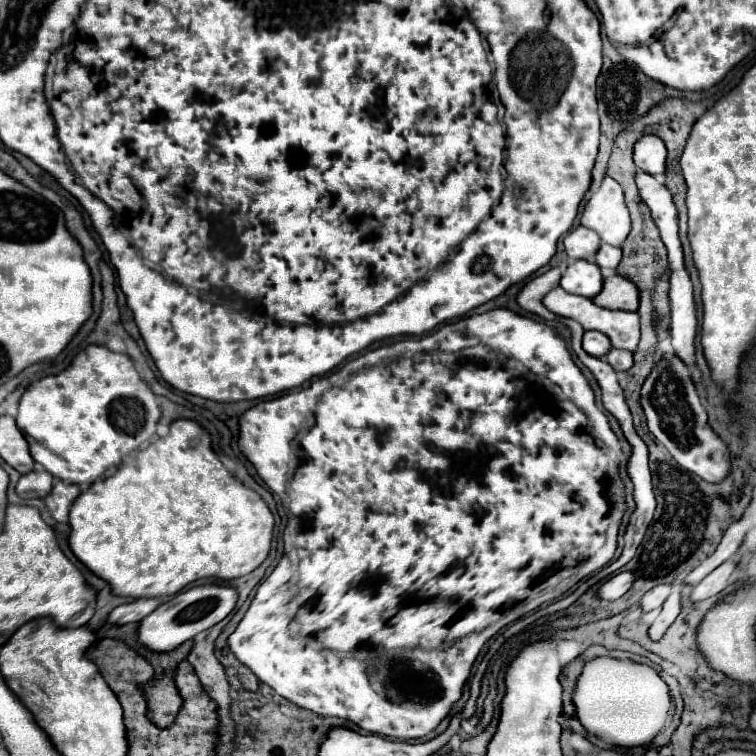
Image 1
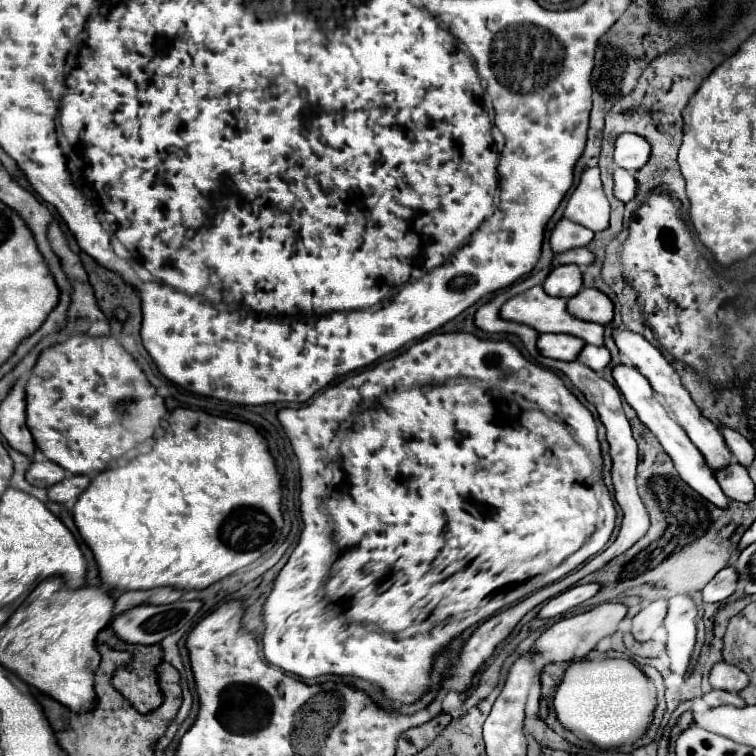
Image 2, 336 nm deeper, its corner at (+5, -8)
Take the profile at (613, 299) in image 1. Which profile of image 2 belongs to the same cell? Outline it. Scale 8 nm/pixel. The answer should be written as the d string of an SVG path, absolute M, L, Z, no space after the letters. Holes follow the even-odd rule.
M582 288L574 298L570 298L568 310L580 320L598 324L608 324L614 318L614 306L610 298L594 288Z

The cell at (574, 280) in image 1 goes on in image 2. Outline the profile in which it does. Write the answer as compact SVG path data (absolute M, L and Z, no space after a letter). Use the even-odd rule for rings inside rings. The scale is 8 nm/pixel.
M560 264L560 266L552 268L552 272L548 274L542 288L550 296L572 298L582 290L582 282L584 282L582 270L576 264Z

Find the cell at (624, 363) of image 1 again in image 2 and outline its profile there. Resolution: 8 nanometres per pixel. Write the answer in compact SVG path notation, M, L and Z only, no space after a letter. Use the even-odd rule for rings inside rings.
M586 344L584 350L582 350L582 354L578 356L578 360L584 362L586 366L590 366L590 368L596 370L596 372L602 372L602 370L610 364L610 352L608 352L608 348L604 348L604 346L598 348L598 346Z

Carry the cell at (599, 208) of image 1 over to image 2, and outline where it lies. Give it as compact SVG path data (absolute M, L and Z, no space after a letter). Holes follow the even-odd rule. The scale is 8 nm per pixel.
M590 168L582 174L580 184L566 204L564 216L576 224L590 228L592 232L602 232L608 228L610 202L602 190L598 168Z

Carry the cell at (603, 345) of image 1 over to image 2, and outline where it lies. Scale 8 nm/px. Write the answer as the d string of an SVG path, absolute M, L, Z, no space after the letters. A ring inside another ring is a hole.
M540 334L538 350L546 358L554 360L576 360L586 342L570 334Z

